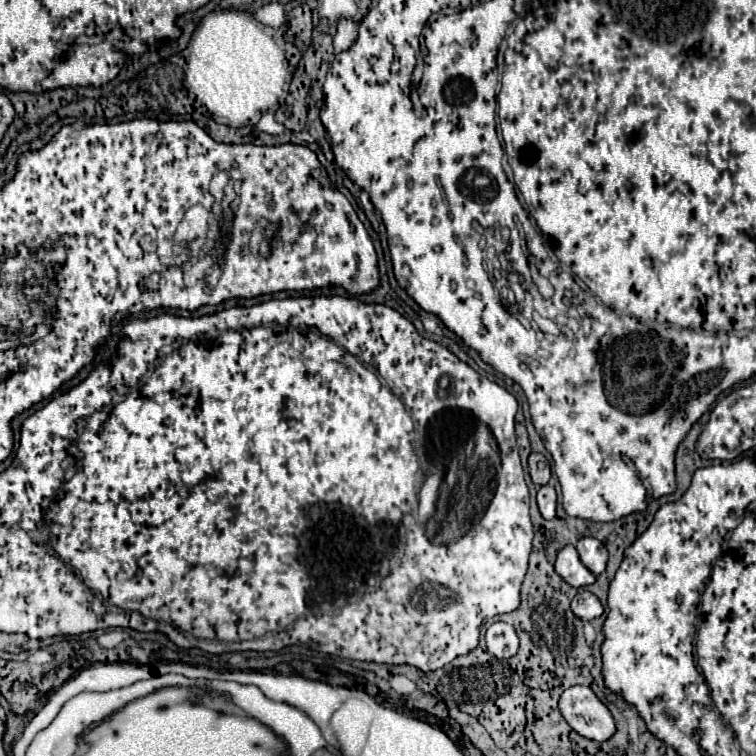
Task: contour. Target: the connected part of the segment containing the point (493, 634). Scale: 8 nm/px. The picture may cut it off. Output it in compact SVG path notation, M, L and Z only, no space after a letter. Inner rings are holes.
M492 623L486 631L486 645L488 651L498 657L498 659L510 659L518 653L518 635L514 631L514 627L510 627L508 623Z

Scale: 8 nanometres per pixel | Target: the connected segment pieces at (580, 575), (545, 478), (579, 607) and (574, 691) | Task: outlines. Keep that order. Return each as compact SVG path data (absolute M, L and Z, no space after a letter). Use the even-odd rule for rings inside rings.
M566 545L556 559L556 573L572 587L584 587L584 585L592 585L596 581L594 573L580 561L576 547L574 545Z
M532 453L528 459L528 465L530 465L530 477L532 477L534 485L546 485L550 481L552 471L550 471L550 465L544 455Z
M578 591L576 597L572 599L572 611L582 621L592 621L604 613L604 607L598 601L598 597L592 595L590 591Z
M570 687L560 695L560 711L568 725L582 737L604 743L616 731L616 721L608 707L590 687Z

